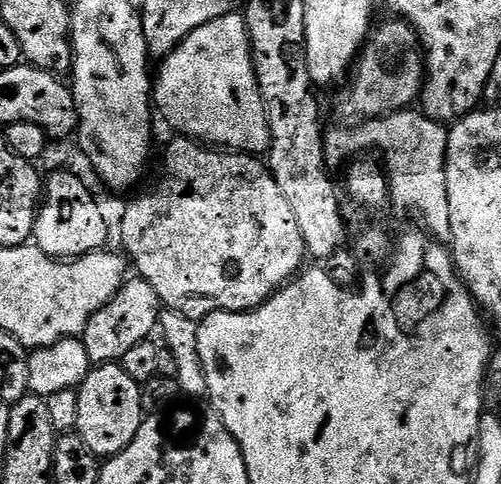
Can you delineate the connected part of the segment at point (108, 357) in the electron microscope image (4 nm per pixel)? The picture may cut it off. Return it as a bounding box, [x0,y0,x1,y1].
[81,279,160,366]

